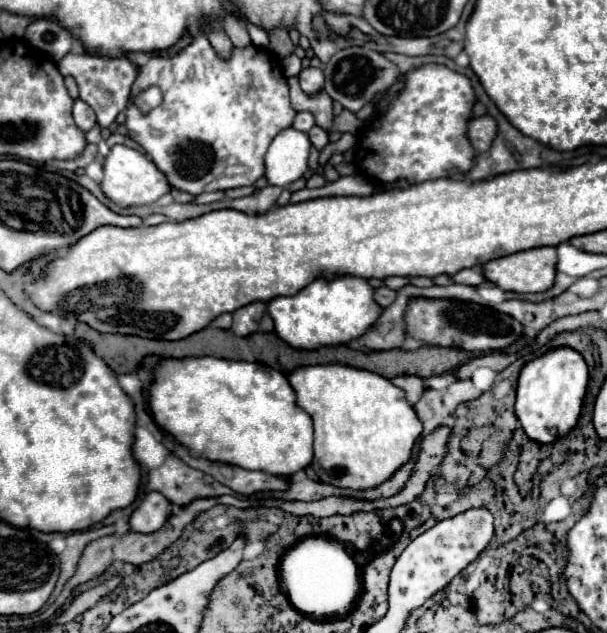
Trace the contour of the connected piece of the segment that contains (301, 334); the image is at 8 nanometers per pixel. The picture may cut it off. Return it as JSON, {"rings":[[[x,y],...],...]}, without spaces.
{"rings":[[[342,277],[330,283],[314,281],[294,297],[278,297],[268,303],[276,333],[280,331],[280,337],[294,349],[348,345],[350,341],[360,339],[360,335],[376,323],[380,311],[384,309],[374,301],[374,287],[360,277]]]}

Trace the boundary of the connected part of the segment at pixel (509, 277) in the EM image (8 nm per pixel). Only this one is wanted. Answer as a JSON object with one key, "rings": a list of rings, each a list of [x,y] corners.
{"rings":[[[538,247],[488,261],[482,267],[484,277],[504,291],[542,293],[556,281],[556,263],[554,247]]]}

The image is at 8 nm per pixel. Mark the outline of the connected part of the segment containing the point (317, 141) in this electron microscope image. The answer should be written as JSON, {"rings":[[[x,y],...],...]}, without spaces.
{"rings":[[[318,125],[316,127],[312,127],[310,129],[310,133],[308,133],[308,137],[310,137],[310,141],[312,141],[312,145],[318,149],[318,151],[322,151],[328,143],[330,143],[330,139],[328,139],[328,133],[324,131],[324,129],[320,129]]]}

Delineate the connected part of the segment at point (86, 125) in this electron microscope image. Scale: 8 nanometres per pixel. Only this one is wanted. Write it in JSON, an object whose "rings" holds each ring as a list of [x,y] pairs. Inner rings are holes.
{"rings":[[[76,99],[74,101],[74,121],[76,125],[82,129],[82,131],[90,131],[94,125],[96,125],[96,115],[92,111],[92,107],[88,103],[84,103],[82,99]]]}

